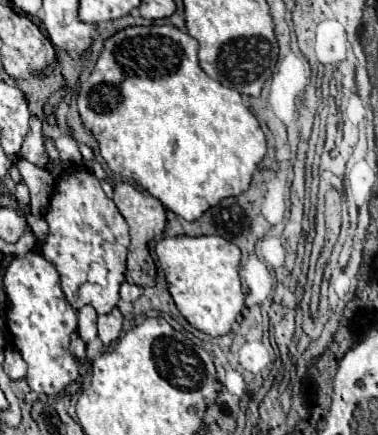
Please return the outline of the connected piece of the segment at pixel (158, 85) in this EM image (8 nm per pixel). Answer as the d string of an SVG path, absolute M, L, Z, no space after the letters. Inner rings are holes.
M149 25L149 27L129 27L123 29L119 33L115 33L113 37L109 37L105 41L103 53L91 73L91 77L81 85L79 89L79 97L77 97L77 105L79 105L79 113L81 119L85 123L85 127L89 127L95 135L95 139L99 141L99 149L101 155L105 159L105 163L109 165L109 169L117 175L129 177L133 181L137 181L145 191L149 191L153 197L157 197L169 211L177 213L179 217L187 219L187 221L195 221L199 219L209 207L217 205L219 201L227 199L227 197L237 197L241 195L245 189L249 189L253 173L257 171L261 159L267 153L267 141L265 135L261 131L259 121L255 119L255 115L249 111L249 107L245 107L241 93L229 87L223 87L221 83L213 81L201 67L197 61L197 51L199 51L199 43L185 31L173 27L173 25Z

